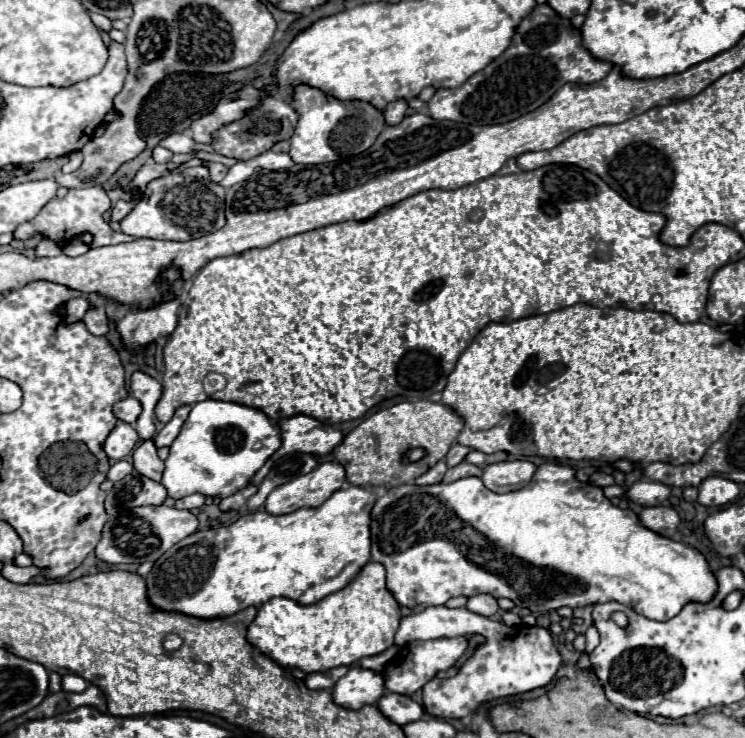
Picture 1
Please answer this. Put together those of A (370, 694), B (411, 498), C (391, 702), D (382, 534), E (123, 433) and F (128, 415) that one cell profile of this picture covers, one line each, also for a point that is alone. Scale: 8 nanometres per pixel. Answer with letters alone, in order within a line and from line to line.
A
B D
C
E
F

